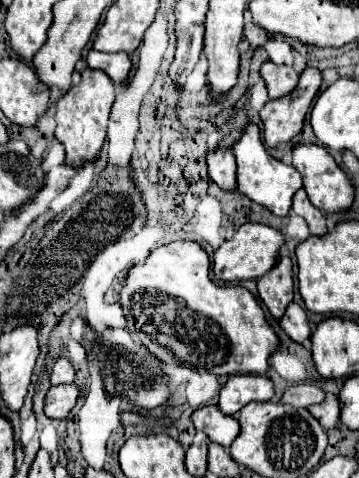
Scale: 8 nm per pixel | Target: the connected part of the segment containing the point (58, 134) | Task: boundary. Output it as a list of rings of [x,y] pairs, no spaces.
[[[83,68],[81,70],[81,82],[71,86],[55,104],[55,138],[61,140],[65,144],[67,150],[67,164],[69,166],[81,166],[87,164],[89,160],[93,160],[107,136],[107,118],[109,118],[109,110],[111,104],[115,100],[115,88],[113,82],[109,80],[109,76],[105,76],[105,72],[101,70],[93,70],[93,68]]]

